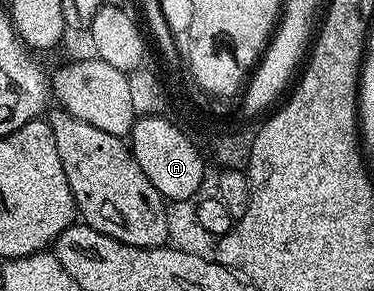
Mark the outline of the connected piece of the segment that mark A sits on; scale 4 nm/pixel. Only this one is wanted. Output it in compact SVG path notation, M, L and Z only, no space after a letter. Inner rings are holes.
M164 114L147 115L134 122L131 132L133 156L135 161L139 161L139 169L147 173L147 181L159 189L165 200L192 200L205 179L205 163L184 130L171 135L165 133L165 118Z

